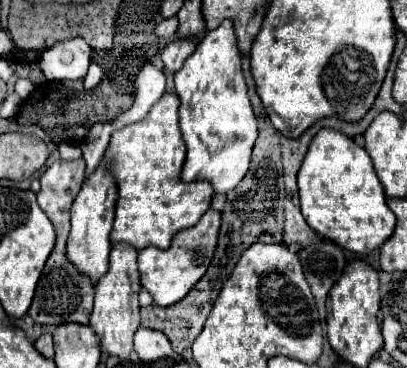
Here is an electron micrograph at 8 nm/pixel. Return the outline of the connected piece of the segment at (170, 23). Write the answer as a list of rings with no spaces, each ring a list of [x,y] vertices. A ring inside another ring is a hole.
[[[177,17],[163,19],[163,21],[157,25],[155,33],[157,33],[157,37],[163,37],[163,39],[173,39],[173,37],[175,37],[175,31],[177,31],[177,25],[179,25]]]

